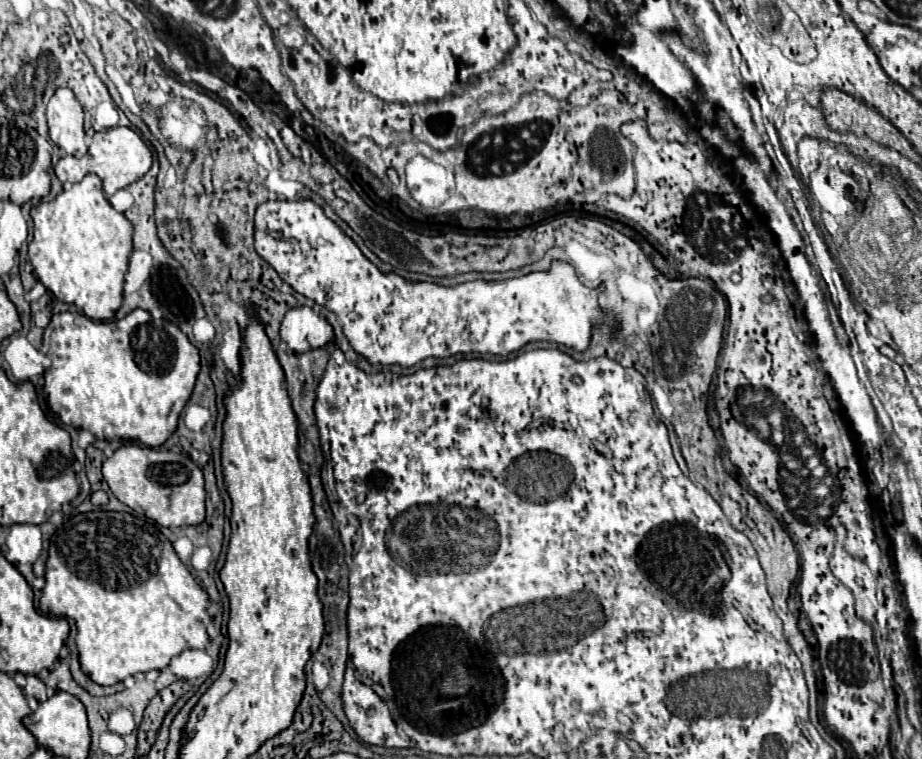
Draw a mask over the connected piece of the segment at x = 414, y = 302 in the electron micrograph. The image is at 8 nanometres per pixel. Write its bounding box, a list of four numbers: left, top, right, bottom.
[254,199,606,367]

